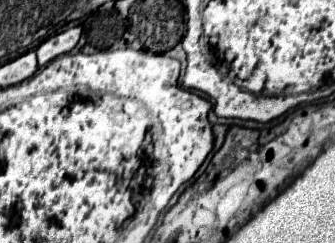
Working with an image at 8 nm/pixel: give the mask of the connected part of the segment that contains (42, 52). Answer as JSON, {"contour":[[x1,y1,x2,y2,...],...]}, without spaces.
{"contour":[[72,27,72,29,66,29,66,31,62,31,62,33,58,33,58,35,48,37,48,39,36,49,38,65,44,67,44,65,50,63,52,59,56,59,56,57,60,57,60,55,64,55,64,53,70,53,70,51,76,47,80,35,82,35,82,27]]}

